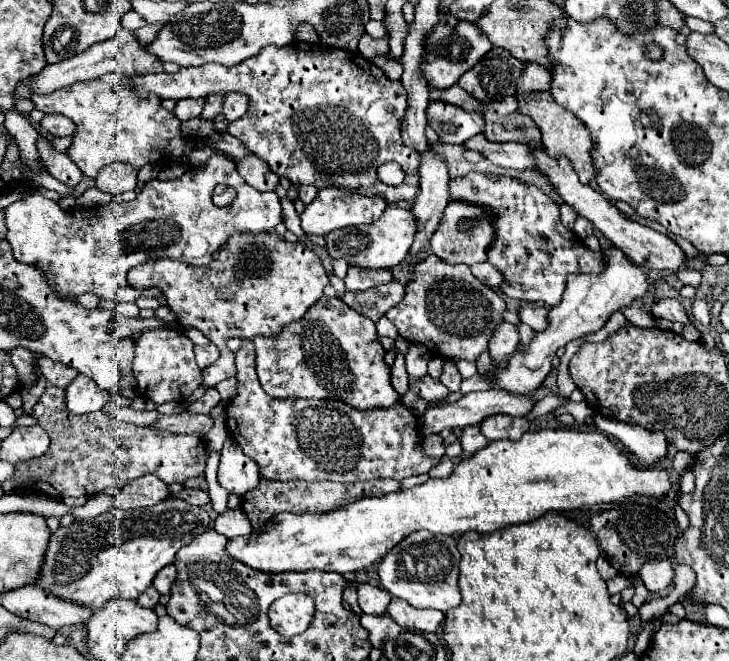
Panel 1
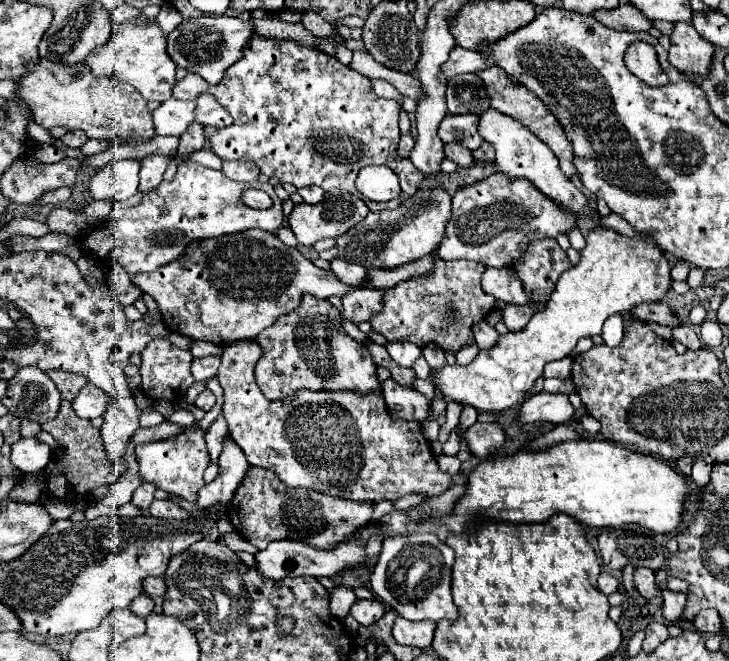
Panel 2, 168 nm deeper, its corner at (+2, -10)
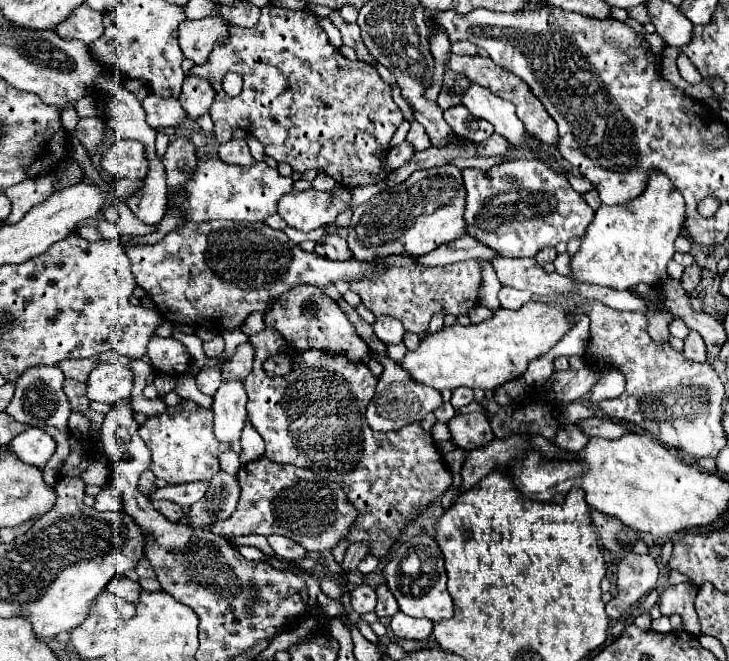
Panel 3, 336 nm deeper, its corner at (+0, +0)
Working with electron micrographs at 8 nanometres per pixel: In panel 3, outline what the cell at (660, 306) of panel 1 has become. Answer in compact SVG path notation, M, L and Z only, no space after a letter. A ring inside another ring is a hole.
M690 330L688 336L684 338L684 354L688 354L688 360L692 362L704 362L706 360L706 344L696 334L696 330Z

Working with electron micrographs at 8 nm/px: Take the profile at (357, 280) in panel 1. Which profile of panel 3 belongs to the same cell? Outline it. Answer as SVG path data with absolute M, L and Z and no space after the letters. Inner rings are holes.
M326 234L318 244L316 244L316 254L328 260L352 260L352 252L348 250L348 244L344 238L338 234Z

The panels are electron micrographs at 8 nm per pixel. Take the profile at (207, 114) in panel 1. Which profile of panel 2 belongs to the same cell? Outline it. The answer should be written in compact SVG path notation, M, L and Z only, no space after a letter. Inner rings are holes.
M194 122L188 126L188 130L180 136L180 146L178 146L178 152L176 156L184 156L188 158L192 152L196 150L202 150L204 148L204 126Z

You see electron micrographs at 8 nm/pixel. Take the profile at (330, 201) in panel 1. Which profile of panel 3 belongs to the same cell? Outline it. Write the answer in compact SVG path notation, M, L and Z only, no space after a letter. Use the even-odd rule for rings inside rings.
M336 186L334 190L320 192L320 190L302 190L302 192L288 192L278 202L278 214L286 220L290 228L300 232L316 230L324 224L336 220L338 214L348 210L352 202L352 188Z

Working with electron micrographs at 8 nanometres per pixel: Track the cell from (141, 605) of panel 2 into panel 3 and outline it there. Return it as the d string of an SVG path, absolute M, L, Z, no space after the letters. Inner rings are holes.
M112 578L112 582L108 584L108 592L128 600L128 602L138 602L140 594L142 594L142 586L138 582L132 582L130 578Z

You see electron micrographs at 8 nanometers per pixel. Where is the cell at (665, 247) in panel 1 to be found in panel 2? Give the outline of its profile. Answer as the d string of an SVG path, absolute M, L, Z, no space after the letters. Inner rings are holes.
M488 108L480 114L478 132L486 142L490 142L496 148L496 164L498 164L500 172L506 172L510 178L528 178L540 192L544 192L548 198L556 200L566 210L570 210L578 216L592 212L588 208L586 196L560 170L554 152L546 144L542 144L542 140L538 140L534 134L530 134L528 128L524 128L518 120L502 114L494 108Z

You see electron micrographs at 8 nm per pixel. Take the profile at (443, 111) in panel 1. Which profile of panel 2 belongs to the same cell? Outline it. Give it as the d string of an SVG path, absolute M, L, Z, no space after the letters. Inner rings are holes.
M446 114L444 120L440 122L438 136L442 142L458 142L470 150L480 148L484 142L482 136L478 134L478 116L476 114Z

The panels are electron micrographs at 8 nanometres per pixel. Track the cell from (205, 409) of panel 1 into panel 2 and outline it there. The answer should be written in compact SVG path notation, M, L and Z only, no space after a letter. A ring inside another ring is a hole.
M206 390L206 392L202 392L198 398L196 398L196 402L194 402L194 406L198 406L198 408L202 408L204 412L208 412L212 406L214 406L214 402L216 402L216 396L210 392L210 390Z

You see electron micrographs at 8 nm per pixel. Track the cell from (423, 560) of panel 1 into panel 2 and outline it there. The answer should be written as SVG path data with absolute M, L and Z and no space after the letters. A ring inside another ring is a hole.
M412 534L412 536L386 536L382 554L370 574L370 584L374 596L378 596L386 606L394 608L406 620L456 620L458 608L452 602L450 582L452 582L452 564L454 552L444 542L436 538L436 534Z

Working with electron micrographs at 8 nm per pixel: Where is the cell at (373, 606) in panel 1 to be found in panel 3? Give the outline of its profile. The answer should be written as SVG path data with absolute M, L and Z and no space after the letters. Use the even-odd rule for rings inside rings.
M368 584L358 586L356 590L352 590L352 608L358 614L366 614L366 612L374 612L376 608L376 592L374 588L370 588Z

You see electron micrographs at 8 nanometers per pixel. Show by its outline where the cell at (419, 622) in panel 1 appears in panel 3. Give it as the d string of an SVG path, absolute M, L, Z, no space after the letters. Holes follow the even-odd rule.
M398 612L392 616L390 628L398 638L410 638L410 640L428 640L432 634L434 622L428 618L412 618L404 612Z

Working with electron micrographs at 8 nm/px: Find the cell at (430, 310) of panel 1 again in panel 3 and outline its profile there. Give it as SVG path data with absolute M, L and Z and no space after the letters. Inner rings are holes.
M396 256L380 260L388 266L384 274L352 282L350 290L362 298L362 304L376 316L392 316L404 324L408 332L422 336L428 330L428 324L434 314L442 316L466 316L470 306L478 304L478 292L482 284L482 264L480 260L464 260L448 264L442 268L416 266L410 256Z

